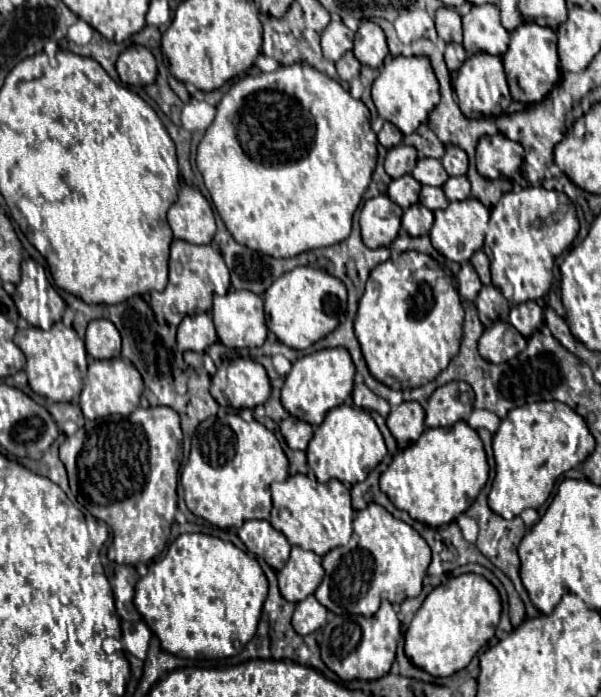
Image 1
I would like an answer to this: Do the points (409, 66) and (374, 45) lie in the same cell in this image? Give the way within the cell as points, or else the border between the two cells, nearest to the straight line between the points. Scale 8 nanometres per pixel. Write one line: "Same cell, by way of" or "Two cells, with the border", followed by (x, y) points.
Two cells, with the border (378, 70), (378, 68), (384, 63), (386, 56), (390, 54)

